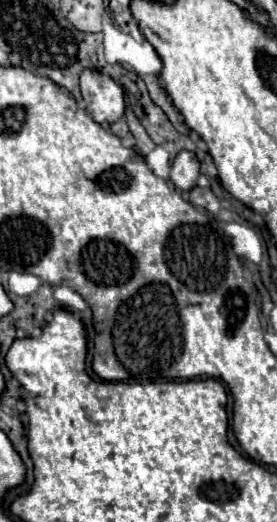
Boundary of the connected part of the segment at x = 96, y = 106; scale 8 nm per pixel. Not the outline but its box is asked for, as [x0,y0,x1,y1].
[80,69,124,125]

